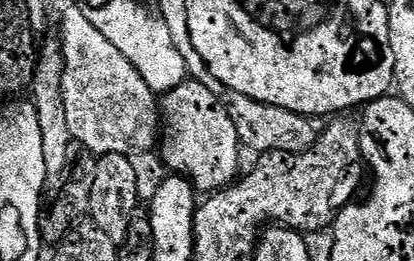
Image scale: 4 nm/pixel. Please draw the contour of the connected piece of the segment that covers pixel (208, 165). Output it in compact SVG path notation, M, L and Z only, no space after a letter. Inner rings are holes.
M194 78L183 81L181 86L166 93L161 100L161 157L163 163L172 173L182 174L195 185L200 193L210 194L235 183L239 172L239 152L241 145L237 126L233 126L233 118L229 118L227 108L218 95Z

